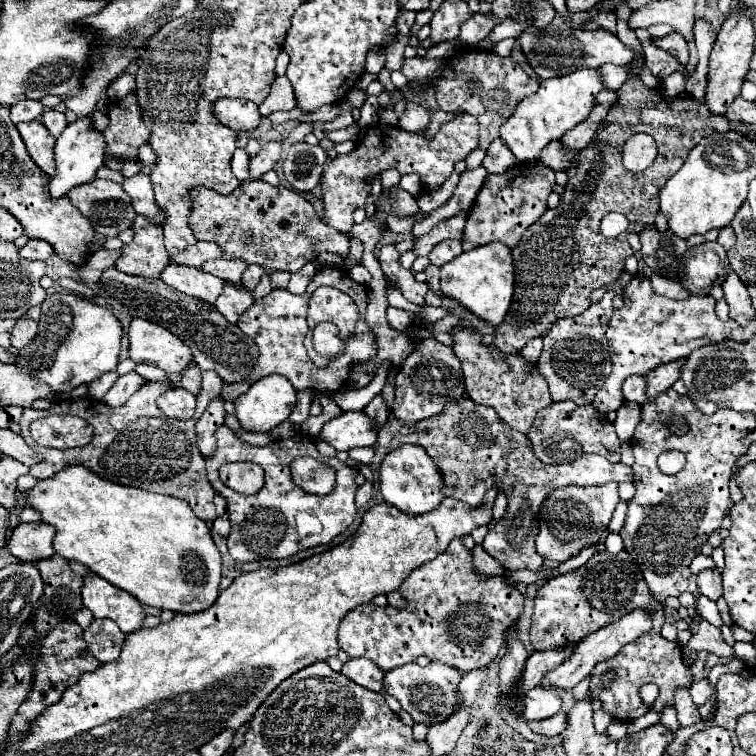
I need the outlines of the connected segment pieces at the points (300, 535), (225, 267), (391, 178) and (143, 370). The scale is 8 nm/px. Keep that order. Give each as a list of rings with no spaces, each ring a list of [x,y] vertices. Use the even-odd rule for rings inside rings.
[[[223,424],[215,432],[215,440],[217,440],[217,450],[205,458],[207,478],[219,494],[227,496],[227,516],[231,520],[227,548],[229,548],[229,554],[233,556],[233,560],[255,562],[255,560],[265,560],[265,558],[271,558],[271,560],[289,558],[305,548],[329,544],[335,536],[345,532],[349,528],[349,524],[353,522],[353,518],[357,514],[357,508],[355,508],[357,470],[349,468],[347,464],[339,462],[337,458],[329,458],[329,460],[323,458],[317,452],[315,440],[311,436],[301,432],[287,440],[271,442],[267,446],[251,446],[251,444],[243,442],[229,426]],[[299,456],[311,456],[311,458],[315,458],[323,464],[329,464],[337,470],[337,482],[335,482],[335,488],[331,494],[315,496],[315,494],[305,492],[303,488],[299,488],[293,482],[289,468],[291,468],[291,462]],[[229,462],[259,464],[265,470],[263,488],[253,496],[245,496],[245,494],[239,494],[231,488],[223,486],[223,482],[219,480],[219,468]]]
[[[231,258],[231,260],[207,260],[201,270],[211,272],[223,280],[231,280],[231,282],[239,282],[241,274],[247,270],[247,262],[243,258]]]
[[[389,168],[389,170],[385,170],[385,174],[381,174],[381,184],[383,184],[383,188],[389,190],[389,188],[399,184],[399,178],[401,178],[399,170],[397,168]]]
[[[135,366],[135,372],[139,376],[143,376],[145,380],[157,380],[157,382],[167,380],[167,374],[161,368],[155,368],[155,366]]]

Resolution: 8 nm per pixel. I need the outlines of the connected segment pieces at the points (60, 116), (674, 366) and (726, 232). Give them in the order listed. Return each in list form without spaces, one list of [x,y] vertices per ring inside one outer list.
[[[47,110],[43,116],[41,116],[41,122],[45,124],[45,128],[51,132],[53,138],[57,138],[63,128],[67,126],[67,120],[65,120],[65,114],[59,112],[59,110]]]
[[[669,362],[669,364],[661,364],[655,370],[651,370],[649,374],[645,374],[647,400],[653,400],[653,398],[657,398],[657,394],[669,390],[673,386],[673,382],[679,378],[681,366],[683,366],[683,362]]]
[[[731,226],[721,228],[721,230],[719,230],[719,238],[717,238],[717,242],[719,242],[725,250],[729,250],[729,248],[735,244],[735,234],[733,234],[733,228],[731,228]]]

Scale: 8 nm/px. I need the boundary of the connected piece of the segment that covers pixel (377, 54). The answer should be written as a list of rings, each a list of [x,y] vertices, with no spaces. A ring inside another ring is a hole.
[[[371,50],[367,54],[367,72],[379,74],[379,70],[383,68],[383,64],[385,64],[385,54],[381,50]]]

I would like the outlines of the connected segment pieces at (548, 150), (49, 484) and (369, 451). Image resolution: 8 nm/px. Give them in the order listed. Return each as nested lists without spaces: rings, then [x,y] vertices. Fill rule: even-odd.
[[[549,142],[545,146],[545,150],[541,152],[541,162],[545,162],[545,166],[553,166],[553,170],[569,170],[577,162],[577,152],[569,154],[569,156],[563,156],[561,154],[561,144],[559,142]]]
[[[67,466],[51,478],[39,480],[35,488],[23,494],[23,500],[41,514],[41,522],[55,528],[53,546],[57,554],[65,560],[75,560],[89,566],[97,576],[133,594],[141,604],[191,614],[209,608],[217,600],[221,556],[207,524],[193,514],[185,500],[109,482],[85,466]]]
[[[355,448],[355,450],[349,452],[349,458],[357,460],[357,462],[361,462],[361,464],[371,464],[373,454],[375,454],[373,448]]]

